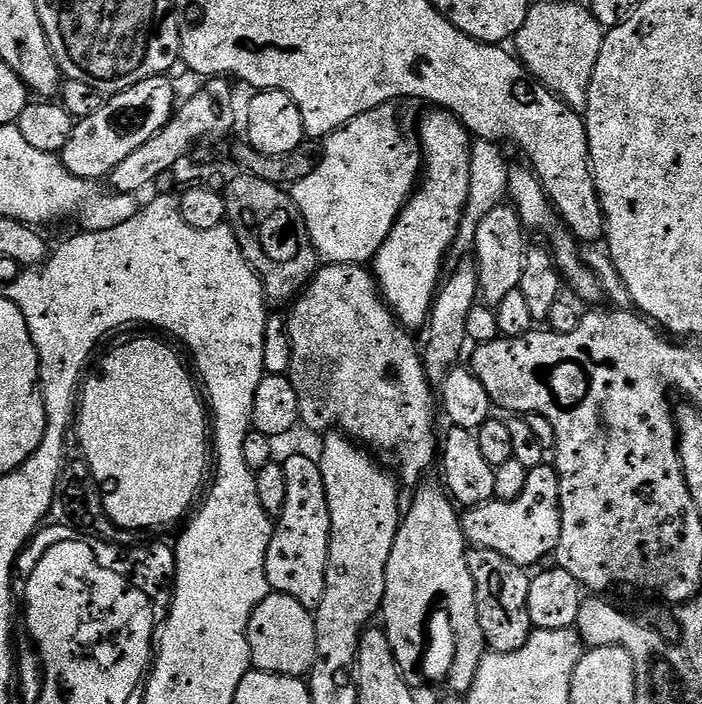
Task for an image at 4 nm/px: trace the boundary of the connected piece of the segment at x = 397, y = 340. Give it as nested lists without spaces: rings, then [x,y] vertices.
[[[325,263],[291,308],[286,323],[292,357],[286,375],[294,386],[294,394],[298,394],[300,424],[308,428],[339,430],[377,453],[396,452],[396,460],[400,463],[399,479],[411,486],[419,485],[420,475],[427,470],[428,464],[438,460],[438,400],[434,386],[428,381],[421,349],[412,341],[413,333],[400,323],[380,295],[375,275],[359,264]]]

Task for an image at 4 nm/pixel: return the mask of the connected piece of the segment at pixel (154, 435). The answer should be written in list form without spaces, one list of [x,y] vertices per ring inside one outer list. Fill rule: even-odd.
[[[132,340],[114,349],[101,362],[100,370],[83,383],[76,432],[84,436],[84,447],[92,456],[96,475],[108,488],[108,512],[120,524],[129,524],[133,534],[139,534],[143,528],[183,521],[189,515],[188,507],[196,491],[205,487],[204,475],[210,472],[210,416],[201,393],[196,393],[197,381],[190,368],[189,372],[179,354],[162,341]]]

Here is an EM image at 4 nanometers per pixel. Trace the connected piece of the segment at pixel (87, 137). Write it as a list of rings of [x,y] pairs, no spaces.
[[[167,75],[146,78],[105,99],[94,114],[77,119],[70,142],[66,142],[62,153],[64,165],[70,172],[83,180],[103,181],[103,176],[104,179],[111,177],[118,162],[123,162],[138,146],[146,146],[150,138],[158,135],[178,107],[176,88],[168,79]]]

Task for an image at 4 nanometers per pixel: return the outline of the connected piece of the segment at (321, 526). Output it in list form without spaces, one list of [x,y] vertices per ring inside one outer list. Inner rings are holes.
[[[292,456],[283,461],[286,470],[286,506],[272,529],[272,541],[266,550],[266,574],[272,592],[293,596],[302,606],[315,609],[324,597],[324,575],[328,572],[330,510],[322,470],[315,459]]]

